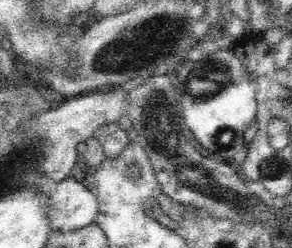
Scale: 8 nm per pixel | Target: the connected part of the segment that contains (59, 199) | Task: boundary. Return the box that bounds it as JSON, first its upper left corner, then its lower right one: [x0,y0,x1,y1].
[46,174,97,230]

